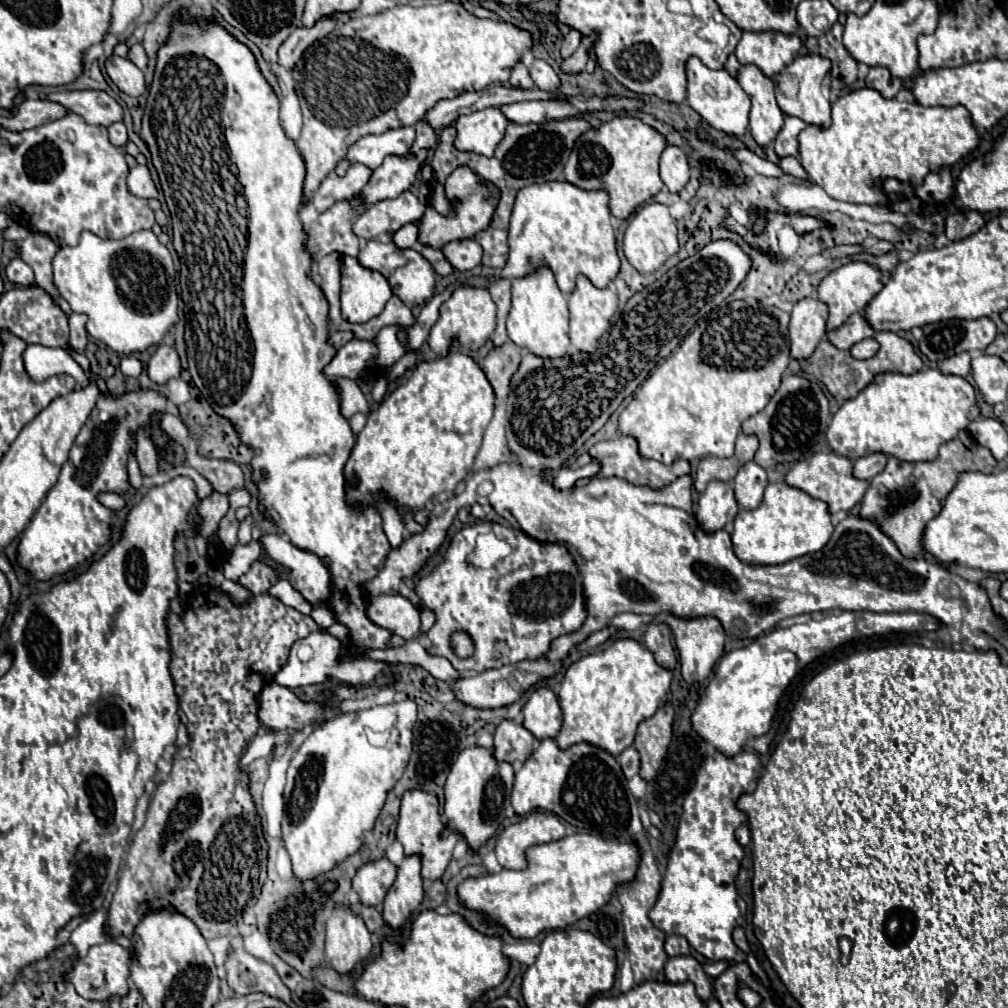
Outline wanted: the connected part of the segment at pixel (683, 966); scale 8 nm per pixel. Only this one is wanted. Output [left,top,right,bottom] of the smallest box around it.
[665,956,713,1000]

